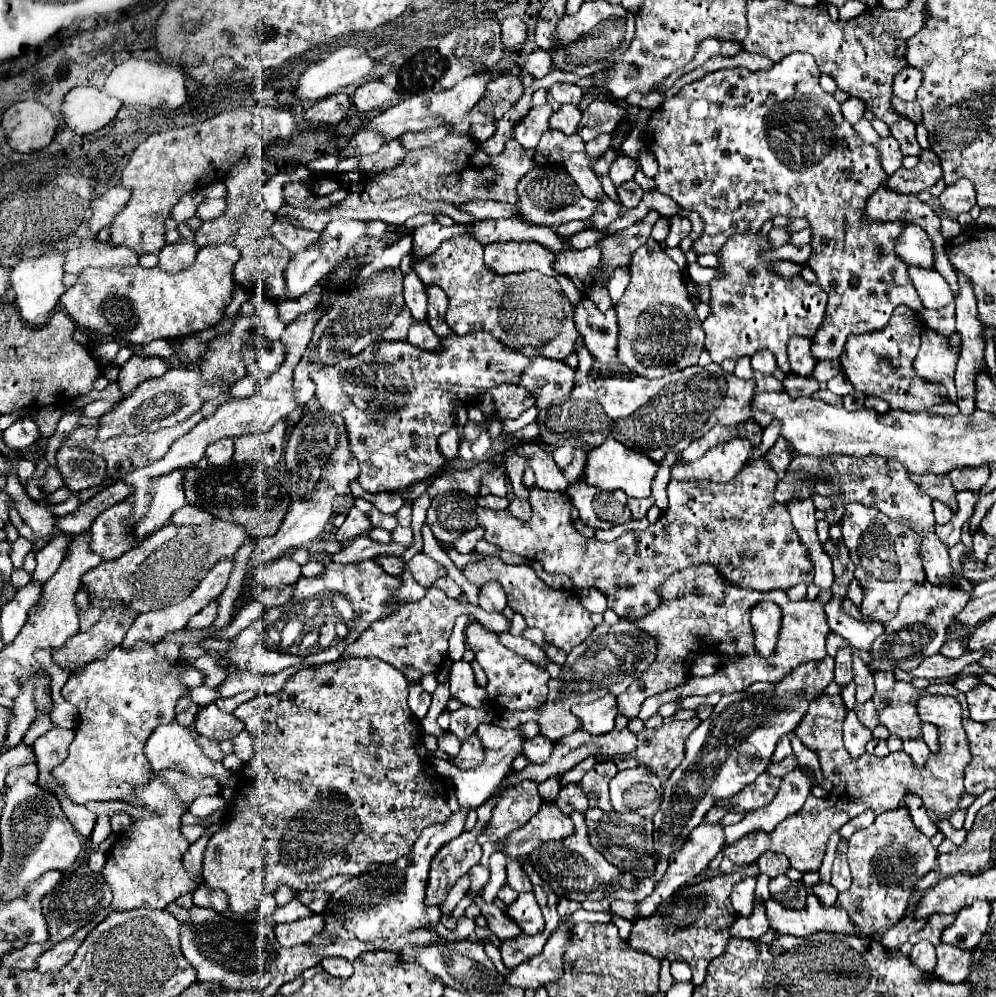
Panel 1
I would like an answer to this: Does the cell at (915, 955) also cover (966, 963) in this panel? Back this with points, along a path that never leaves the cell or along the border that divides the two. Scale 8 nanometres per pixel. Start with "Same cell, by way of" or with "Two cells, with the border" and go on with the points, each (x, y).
Two cells, with the border (929, 973), (934, 969), (935, 961), (937, 960), (935, 945)

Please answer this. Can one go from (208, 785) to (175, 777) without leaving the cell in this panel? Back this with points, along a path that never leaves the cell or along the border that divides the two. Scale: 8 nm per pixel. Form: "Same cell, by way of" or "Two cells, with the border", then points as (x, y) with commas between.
Same cell, by way of (192, 785)

